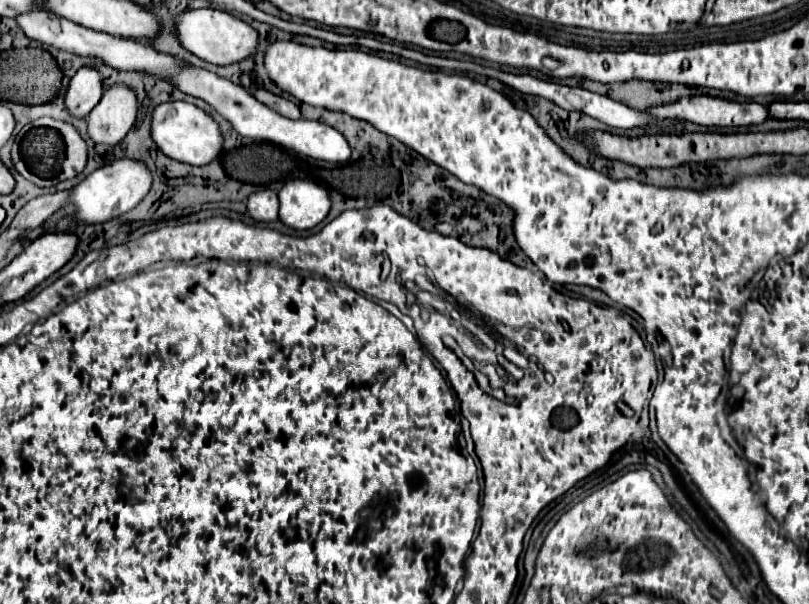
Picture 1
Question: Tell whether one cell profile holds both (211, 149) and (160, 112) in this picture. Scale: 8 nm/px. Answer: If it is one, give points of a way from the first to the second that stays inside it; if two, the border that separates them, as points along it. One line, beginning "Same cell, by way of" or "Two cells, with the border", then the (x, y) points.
Same cell, by way of (170, 117)

